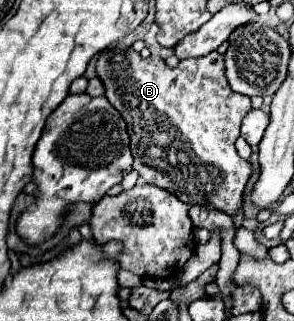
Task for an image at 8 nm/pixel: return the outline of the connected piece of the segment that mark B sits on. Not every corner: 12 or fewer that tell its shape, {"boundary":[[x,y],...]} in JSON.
{"boundary":[[107,47],[105,97],[133,169],[187,205],[233,215],[251,163],[251,99],[223,55]]}

